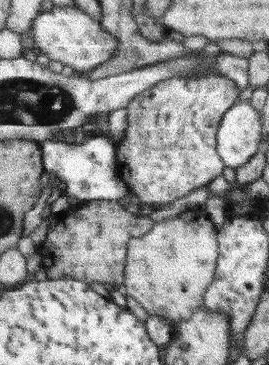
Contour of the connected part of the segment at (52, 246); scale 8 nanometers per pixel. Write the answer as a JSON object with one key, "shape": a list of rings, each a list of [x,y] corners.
{"shape":[[[96,200],[81,201],[65,212],[56,214],[55,225],[48,228],[46,240],[39,246],[41,265],[45,267],[48,279],[73,278],[85,283],[115,283],[117,286],[126,281],[126,255],[131,239],[141,238],[156,224],[146,217],[146,211],[130,212],[121,205],[121,201]]]}

